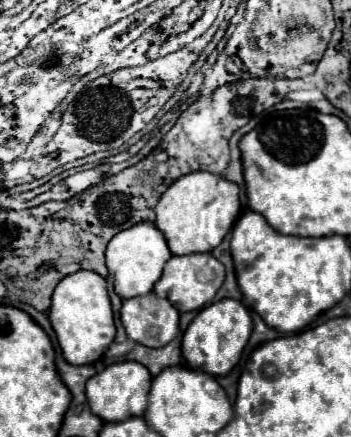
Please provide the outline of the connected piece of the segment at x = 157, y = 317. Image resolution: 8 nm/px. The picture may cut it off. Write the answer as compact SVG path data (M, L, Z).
M155 293L125 299L121 307L121 323L129 339L145 347L161 347L179 333L179 311Z

